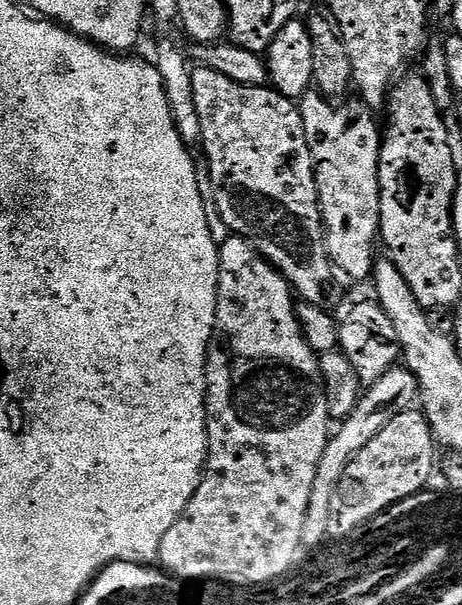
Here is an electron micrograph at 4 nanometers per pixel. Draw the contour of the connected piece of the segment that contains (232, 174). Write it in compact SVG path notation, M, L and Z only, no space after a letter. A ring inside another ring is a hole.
M203 64L193 70L193 99L199 112L200 145L205 146L203 158L209 162L219 215L230 235L250 242L289 281L298 299L325 306L329 298L325 285L331 275L331 263L325 252L325 230L321 227L315 172L298 103L268 85L235 84L235 80L227 80L227 76Z

